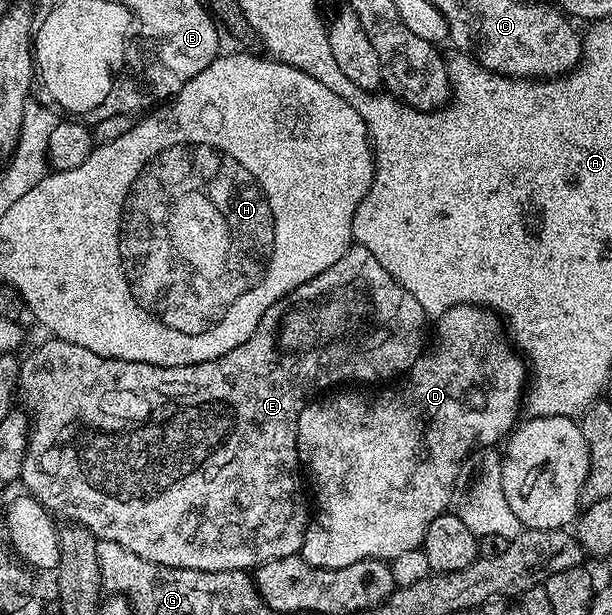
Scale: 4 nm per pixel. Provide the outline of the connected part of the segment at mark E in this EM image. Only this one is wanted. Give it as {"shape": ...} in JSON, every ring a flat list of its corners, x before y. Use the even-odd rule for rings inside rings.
{"shape":[[354,243,343,254,343,258,335,262,335,266,323,270,323,274,311,278,311,282,299,286,275,302,275,306,271,306,271,310,259,318,255,334,251,334,243,346,235,346,235,350,227,350,227,354,211,362,199,362,191,366,155,366,143,362,127,362,91,354,91,350,83,350,83,346,75,346,71,342,45,338,49,340,43,341,19,364,19,396,20,399,21,396,25,399,26,406,33,411,29,441,21,462,20,483,25,483,24,491,34,496,54,517,62,516,65,522,86,528,98,540,119,542,119,546,139,554,139,558,164,568,240,572,256,570,260,564,275,558,296,556,303,546,305,529,311,519,311,504,306,489,305,492,301,489,302,466,297,454,299,414,310,400,334,386,344,385,341,384,344,380,362,380,365,384,376,385,378,382,389,382,404,376,421,357,427,340,425,323,427,317,423,306,419,306,419,302,415,302,415,298,411,298,411,294,407,294,407,290,403,290,403,286,399,286,399,282,395,282,387,270,383,270,383,266,379,266,371,250,367,250,364,244]]}

